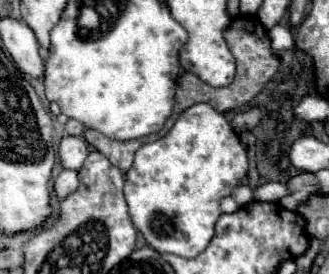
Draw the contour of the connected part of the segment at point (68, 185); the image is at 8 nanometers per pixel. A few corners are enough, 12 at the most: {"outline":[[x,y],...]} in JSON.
{"outline":[[63,169],[55,179],[59,199],[65,199],[79,185],[77,171]]}

